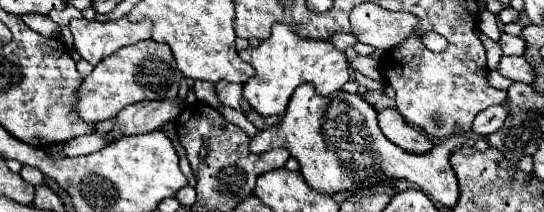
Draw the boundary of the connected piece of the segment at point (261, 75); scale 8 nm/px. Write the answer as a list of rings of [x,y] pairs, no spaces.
[[[276,23],[272,27],[270,39],[260,43],[258,47],[250,47],[240,51],[240,59],[250,63],[256,69],[256,75],[244,85],[242,95],[250,103],[250,107],[262,117],[282,115],[286,105],[294,93],[294,89],[302,83],[312,83],[316,93],[328,97],[334,91],[340,91],[342,85],[350,79],[348,61],[342,51],[338,51],[328,41],[304,39],[296,35],[288,25]]]

